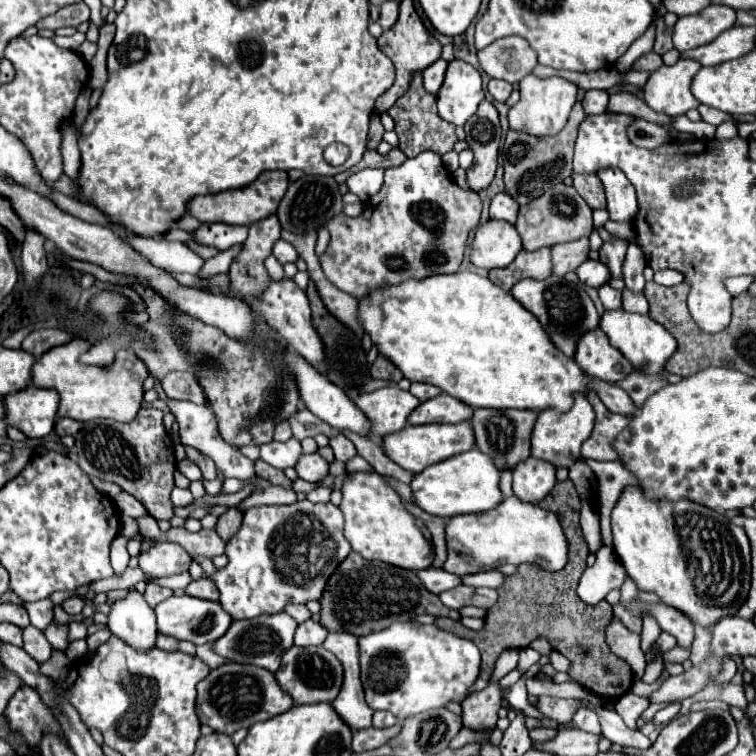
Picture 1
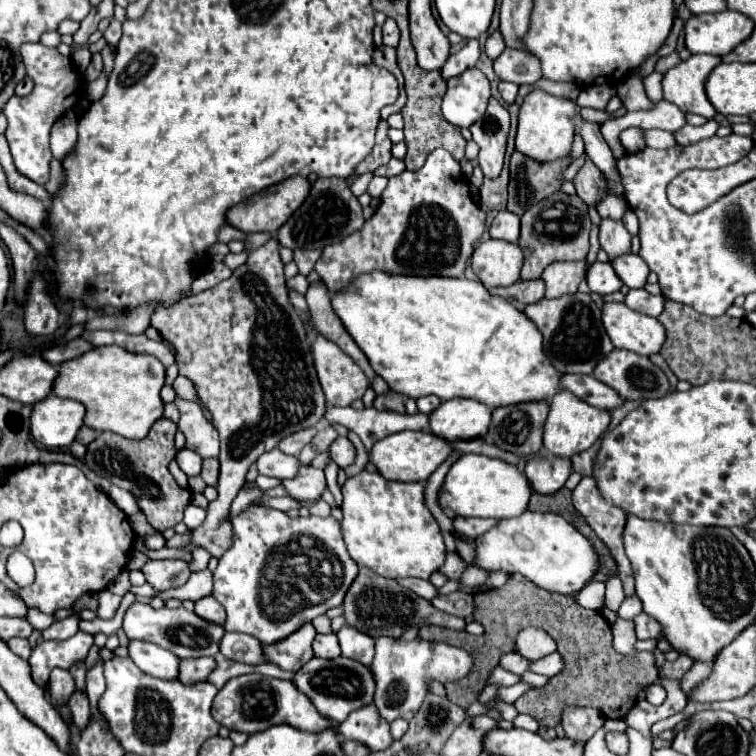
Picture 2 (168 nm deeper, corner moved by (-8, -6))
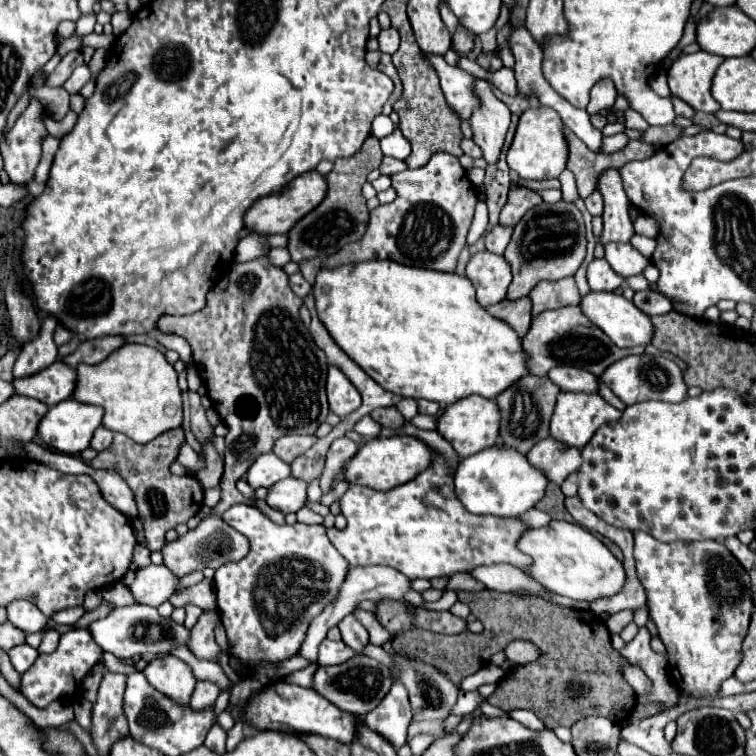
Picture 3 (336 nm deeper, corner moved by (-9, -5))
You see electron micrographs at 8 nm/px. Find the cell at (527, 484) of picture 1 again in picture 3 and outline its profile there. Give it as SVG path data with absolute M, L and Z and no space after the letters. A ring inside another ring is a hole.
M546 437L538 445L534 445L526 457L532 467L540 469L546 475L546 479L556 485L562 485L562 481L570 473L576 473L582 465L578 449L560 445L558 441L552 441L552 437Z

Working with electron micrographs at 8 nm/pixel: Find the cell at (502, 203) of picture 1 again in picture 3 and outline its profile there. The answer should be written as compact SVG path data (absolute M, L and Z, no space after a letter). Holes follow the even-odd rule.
M496 225L492 231L488 231L484 235L486 239L486 249L492 253L502 255L504 249L508 247L508 241L512 239L512 227L504 227L504 225Z

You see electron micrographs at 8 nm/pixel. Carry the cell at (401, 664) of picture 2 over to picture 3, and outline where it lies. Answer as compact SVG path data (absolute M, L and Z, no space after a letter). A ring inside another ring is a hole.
M394 679L386 697L380 701L376 709L372 709L364 717L364 723L376 729L384 739L392 741L392 745L400 749L406 743L406 729L412 721L410 717L412 709L408 701L408 691L398 679Z

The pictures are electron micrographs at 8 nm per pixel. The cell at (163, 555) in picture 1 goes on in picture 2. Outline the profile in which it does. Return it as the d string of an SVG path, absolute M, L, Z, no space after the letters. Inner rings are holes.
M149 560L141 572L145 574L147 584L151 584L155 590L179 588L191 574L185 560Z

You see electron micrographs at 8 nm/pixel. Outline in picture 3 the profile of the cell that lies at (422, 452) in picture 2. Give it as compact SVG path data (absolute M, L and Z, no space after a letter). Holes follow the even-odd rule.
M394 435L382 439L370 439L348 463L346 463L346 479L350 483L368 485L374 489L392 489L396 485L408 483L424 469L432 465L432 449L412 435Z

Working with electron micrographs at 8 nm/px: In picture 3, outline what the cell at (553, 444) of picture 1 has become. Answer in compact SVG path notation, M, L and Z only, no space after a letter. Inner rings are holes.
M560 393L558 395L558 403L550 421L550 435L570 447L582 449L592 435L598 431L598 427L602 427L604 423L612 423L618 421L622 415L622 411L618 411L616 407L612 407L610 403L606 403L598 393L596 395L586 395L586 393Z

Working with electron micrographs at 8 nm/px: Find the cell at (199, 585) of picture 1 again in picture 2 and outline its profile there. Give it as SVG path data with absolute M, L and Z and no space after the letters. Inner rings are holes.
M213 596L195 602L195 614L199 614L199 618L205 618L207 622L215 622L217 626L223 626L225 622L225 610L219 602L215 602Z

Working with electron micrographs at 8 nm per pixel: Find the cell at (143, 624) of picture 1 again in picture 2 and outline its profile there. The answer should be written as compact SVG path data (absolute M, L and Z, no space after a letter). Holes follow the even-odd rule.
M131 640L129 642L129 656L131 660L143 670L145 674L161 680L175 680L179 674L179 658L169 650L163 650L155 644Z

